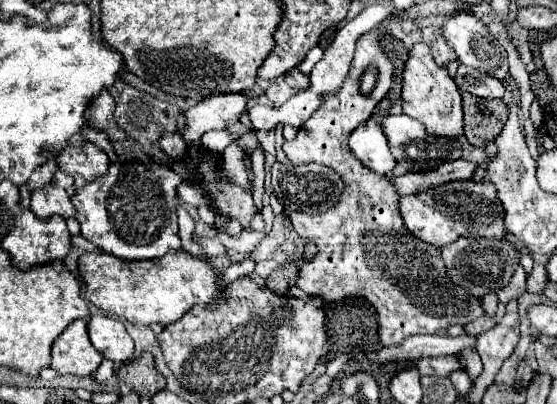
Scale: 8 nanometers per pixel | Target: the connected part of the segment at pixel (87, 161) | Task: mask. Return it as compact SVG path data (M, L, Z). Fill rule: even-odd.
M83 144L83 146L71 146L61 150L57 156L57 164L59 170L75 178L75 188L81 188L87 182L91 182L91 178L99 174L107 174L109 158L95 144Z

